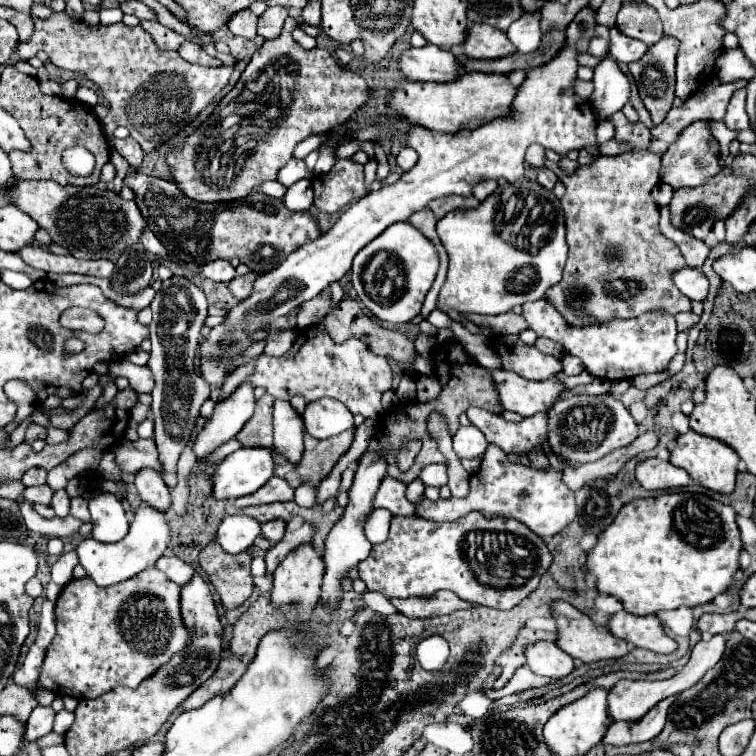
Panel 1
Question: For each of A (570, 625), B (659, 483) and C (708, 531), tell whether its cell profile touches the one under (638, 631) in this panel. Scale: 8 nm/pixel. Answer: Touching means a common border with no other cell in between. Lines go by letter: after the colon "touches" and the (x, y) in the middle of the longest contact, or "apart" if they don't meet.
A: touches (622, 639)
B: apart
C: touches (638, 615)

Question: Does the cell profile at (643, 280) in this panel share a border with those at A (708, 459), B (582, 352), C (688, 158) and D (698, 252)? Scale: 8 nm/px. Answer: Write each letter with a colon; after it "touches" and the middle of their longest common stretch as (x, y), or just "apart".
A: apart
B: touches (605, 322)
C: touches (660, 169)
D: touches (669, 238)

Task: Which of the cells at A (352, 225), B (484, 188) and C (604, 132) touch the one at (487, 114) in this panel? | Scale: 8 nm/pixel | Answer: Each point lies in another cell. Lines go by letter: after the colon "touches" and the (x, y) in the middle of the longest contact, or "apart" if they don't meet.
A: touches (476, 127)
B: apart
C: apart

